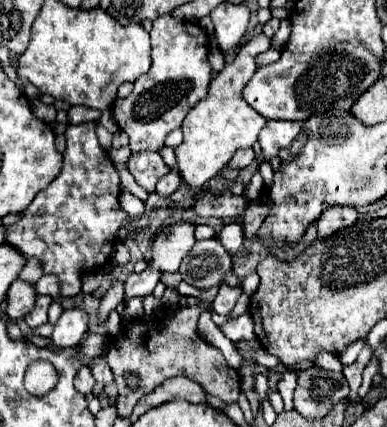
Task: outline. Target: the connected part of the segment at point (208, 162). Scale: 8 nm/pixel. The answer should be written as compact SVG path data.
M261 34L241 46L235 62L225 64L225 68L215 74L215 78L209 84L209 92L203 100L199 100L187 114L181 130L183 130L183 142L175 148L177 156L177 172L181 174L183 182L191 188L203 186L207 180L211 180L219 170L233 158L235 150L239 148L251 148L257 142L259 130L265 126L265 118L249 108L245 100L241 100L241 92L245 84L251 80L253 72L257 70L255 58L258 54L267 51L271 47L271 40Z

